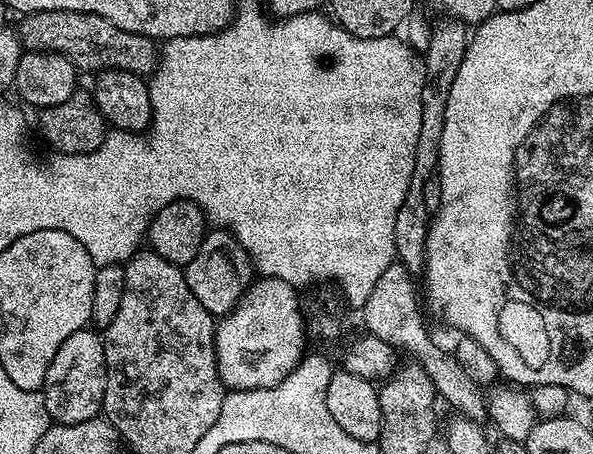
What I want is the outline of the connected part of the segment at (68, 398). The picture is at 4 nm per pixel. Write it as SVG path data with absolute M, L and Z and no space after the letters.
M91 329L73 333L53 357L41 388L46 412L52 422L57 425L80 424L96 418L103 406L106 376L102 338Z

